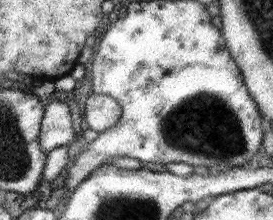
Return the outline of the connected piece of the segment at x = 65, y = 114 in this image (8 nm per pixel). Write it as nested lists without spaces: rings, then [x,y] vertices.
[[[49,101],[44,106],[44,115],[40,124],[37,142],[45,155],[56,147],[67,145],[72,140],[75,131],[71,127],[71,113],[59,101]]]

